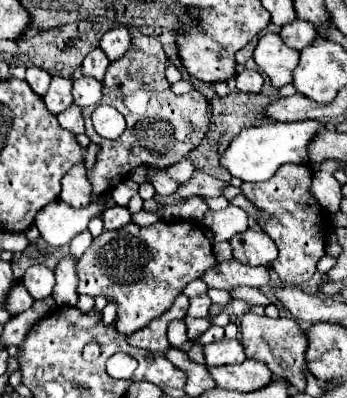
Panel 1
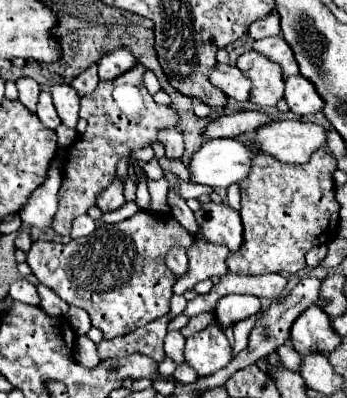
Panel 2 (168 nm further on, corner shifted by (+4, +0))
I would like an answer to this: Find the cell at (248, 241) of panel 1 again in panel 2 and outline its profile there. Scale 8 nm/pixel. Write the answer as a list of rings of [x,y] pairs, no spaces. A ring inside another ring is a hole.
[[[202,203],[202,207],[196,211],[196,221],[208,241],[226,245],[230,251],[240,249],[244,241],[240,213],[228,203]]]

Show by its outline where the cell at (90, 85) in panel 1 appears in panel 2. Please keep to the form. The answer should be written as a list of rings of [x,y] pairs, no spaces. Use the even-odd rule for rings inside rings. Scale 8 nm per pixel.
[[[52,85],[50,95],[56,107],[58,117],[62,123],[70,129],[76,129],[78,123],[78,107],[80,107],[80,97],[76,97],[74,89],[70,85]]]

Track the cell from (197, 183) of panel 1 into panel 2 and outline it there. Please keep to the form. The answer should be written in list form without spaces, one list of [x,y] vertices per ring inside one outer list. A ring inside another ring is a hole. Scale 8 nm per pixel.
[[[164,155],[164,157],[158,159],[158,163],[160,163],[160,167],[162,167],[164,173],[176,173],[176,175],[180,175],[184,181],[188,181],[188,173],[186,173],[186,167],[184,167],[182,159],[168,159],[168,157]]]

